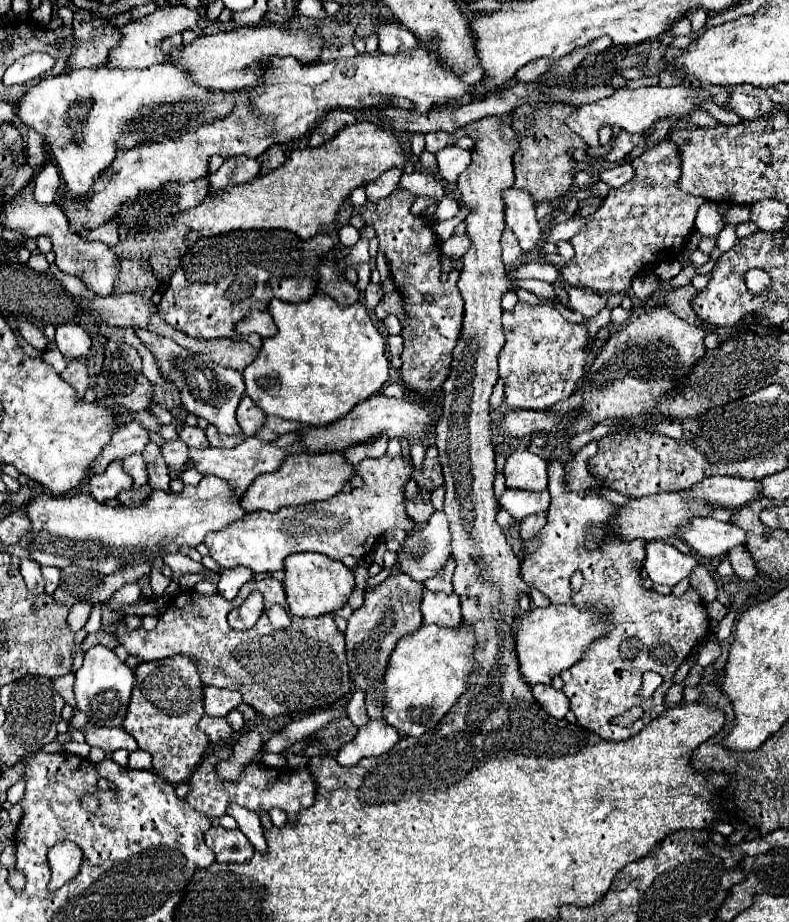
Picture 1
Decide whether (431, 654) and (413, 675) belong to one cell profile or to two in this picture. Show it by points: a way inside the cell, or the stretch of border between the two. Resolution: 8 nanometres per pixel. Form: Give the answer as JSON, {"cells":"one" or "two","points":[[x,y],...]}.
{"cells":"one","points":[[419,664]]}

